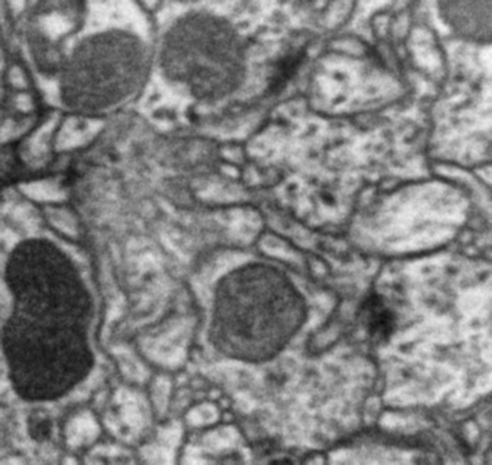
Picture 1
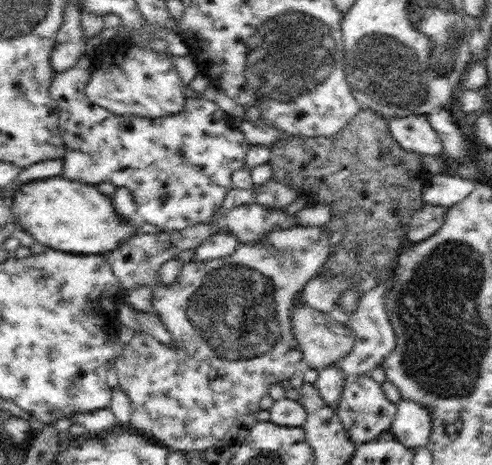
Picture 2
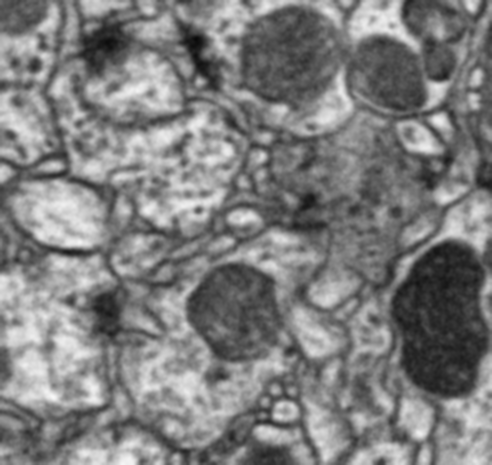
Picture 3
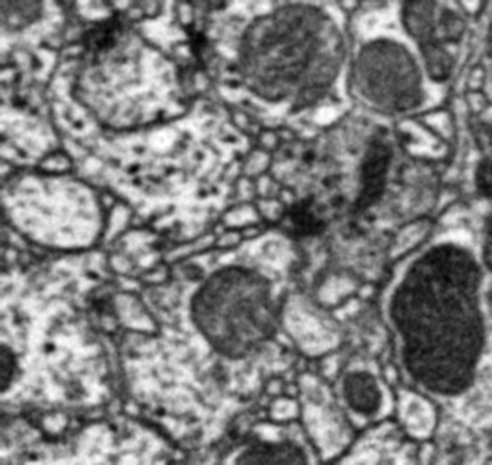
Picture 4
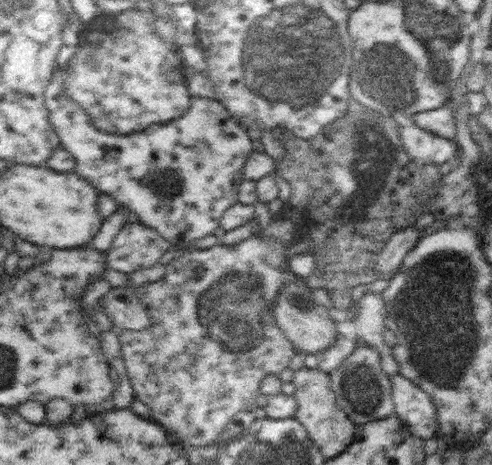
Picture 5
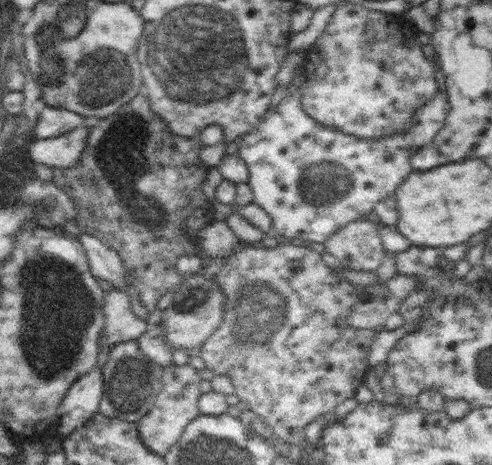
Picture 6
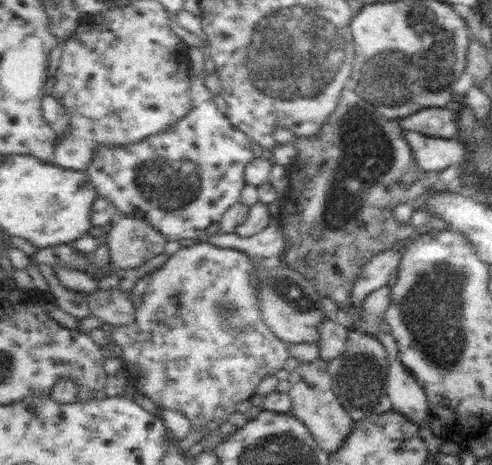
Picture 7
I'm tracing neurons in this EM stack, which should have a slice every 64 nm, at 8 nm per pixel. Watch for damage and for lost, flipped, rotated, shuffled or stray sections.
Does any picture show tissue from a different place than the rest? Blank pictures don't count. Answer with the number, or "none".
none

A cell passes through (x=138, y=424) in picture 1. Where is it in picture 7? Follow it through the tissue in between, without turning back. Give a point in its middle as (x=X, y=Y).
(x=359, y=377)

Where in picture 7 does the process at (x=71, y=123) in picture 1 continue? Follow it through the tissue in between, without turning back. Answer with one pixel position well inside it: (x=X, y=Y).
(x=431, y=155)

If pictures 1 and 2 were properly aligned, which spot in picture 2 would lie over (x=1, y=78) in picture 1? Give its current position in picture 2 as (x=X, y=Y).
(x=490, y=78)

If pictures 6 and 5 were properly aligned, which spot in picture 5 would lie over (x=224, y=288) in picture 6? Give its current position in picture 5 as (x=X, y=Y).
(x=267, y=288)

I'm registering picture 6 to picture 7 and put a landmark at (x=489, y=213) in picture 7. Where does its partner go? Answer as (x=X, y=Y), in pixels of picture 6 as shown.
(x=2, y=213)

